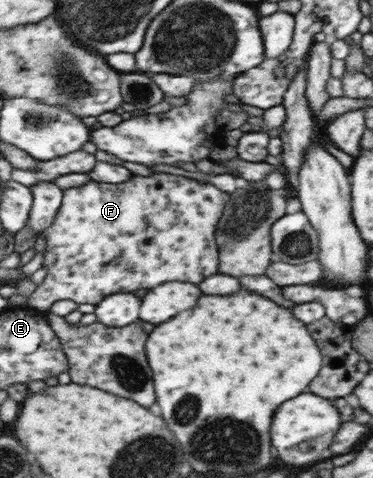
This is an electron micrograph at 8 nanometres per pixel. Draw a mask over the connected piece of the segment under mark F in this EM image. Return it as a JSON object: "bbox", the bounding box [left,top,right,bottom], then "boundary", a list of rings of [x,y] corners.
{"bbox":[25,171,229,312],"boundary":[[[153,171],[153,173],[145,177],[132,175],[130,179],[115,184],[100,184],[99,182],[88,180],[83,185],[64,190],[62,203],[60,204],[59,211],[56,212],[55,219],[47,228],[44,228],[44,231],[38,233],[44,238],[45,250],[42,252],[42,266],[46,269],[46,274],[44,279],[42,279],[42,283],[37,286],[30,296],[26,297],[25,306],[40,312],[48,312],[52,303],[62,299],[68,299],[77,305],[90,304],[96,306],[104,297],[111,296],[114,293],[128,293],[137,289],[150,289],[150,287],[156,287],[156,285],[166,283],[166,281],[192,281],[192,283],[200,283],[204,277],[214,275],[216,269],[218,269],[214,232],[228,197],[229,193],[222,193],[220,189],[216,189],[210,183],[198,183],[197,180],[192,178],[188,179],[180,175],[157,171]]]}

